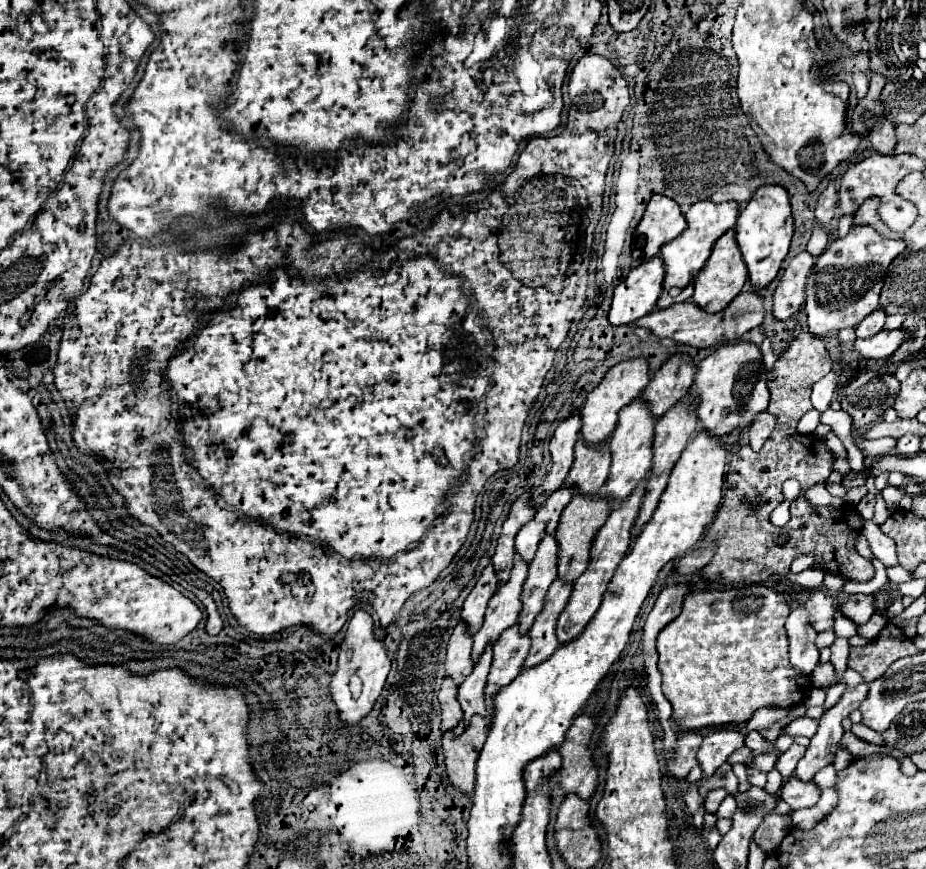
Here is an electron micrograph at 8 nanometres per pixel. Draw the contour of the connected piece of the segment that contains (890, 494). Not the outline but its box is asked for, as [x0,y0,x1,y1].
[882,485,904,503]

